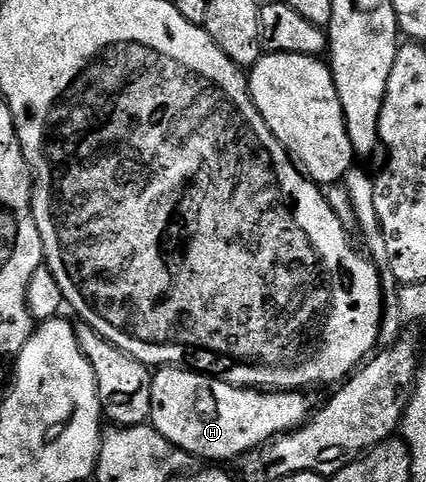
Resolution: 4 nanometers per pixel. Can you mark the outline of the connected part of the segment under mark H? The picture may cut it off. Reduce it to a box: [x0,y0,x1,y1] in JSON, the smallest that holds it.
[148,366,311,464]

